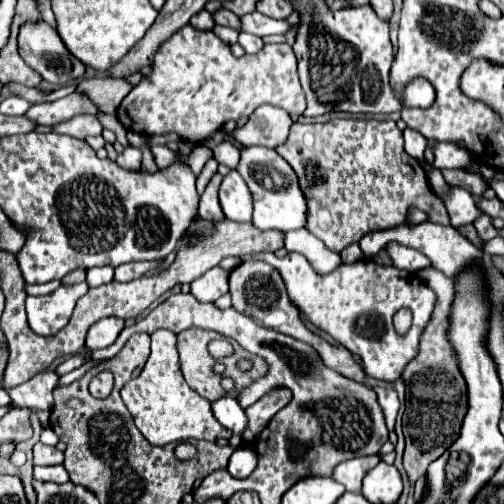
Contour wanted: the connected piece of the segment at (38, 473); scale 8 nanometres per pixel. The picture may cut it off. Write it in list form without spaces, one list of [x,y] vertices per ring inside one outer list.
[[[36,466],[34,478],[42,482],[68,482],[68,472],[64,466]]]

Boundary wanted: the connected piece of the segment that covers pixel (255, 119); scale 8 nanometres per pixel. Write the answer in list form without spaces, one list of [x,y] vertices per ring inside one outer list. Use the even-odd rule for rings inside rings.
[[[262,104],[252,112],[248,124],[230,132],[230,136],[242,146],[256,144],[276,148],[276,144],[282,144],[286,140],[290,126],[292,120],[286,110],[272,104]]]

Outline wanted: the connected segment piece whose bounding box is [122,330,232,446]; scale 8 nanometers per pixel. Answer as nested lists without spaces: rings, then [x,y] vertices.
[[[156,330],[152,334],[150,358],[144,364],[140,376],[130,380],[122,388],[122,400],[132,414],[136,428],[154,446],[166,446],[170,442],[184,442],[190,438],[210,440],[210,442],[218,438],[232,438],[232,432],[220,426],[218,420],[212,416],[210,402],[186,384],[180,372],[174,332]]]

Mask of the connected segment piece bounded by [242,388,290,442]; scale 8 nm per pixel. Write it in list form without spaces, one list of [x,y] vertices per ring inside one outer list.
[[[276,388],[268,392],[264,398],[260,398],[256,404],[246,408],[246,430],[242,432],[242,442],[254,442],[258,434],[266,428],[266,424],[272,420],[272,416],[284,408],[290,402],[290,390],[286,388]]]

